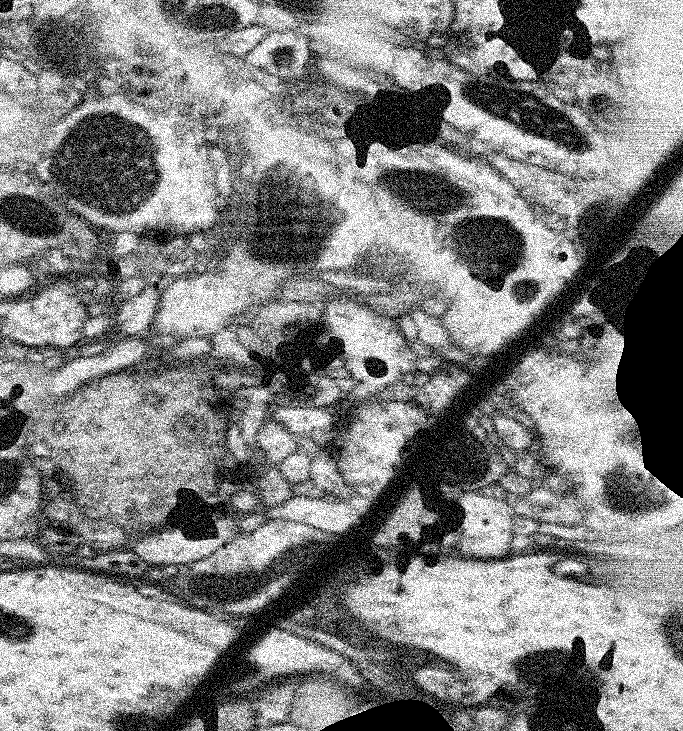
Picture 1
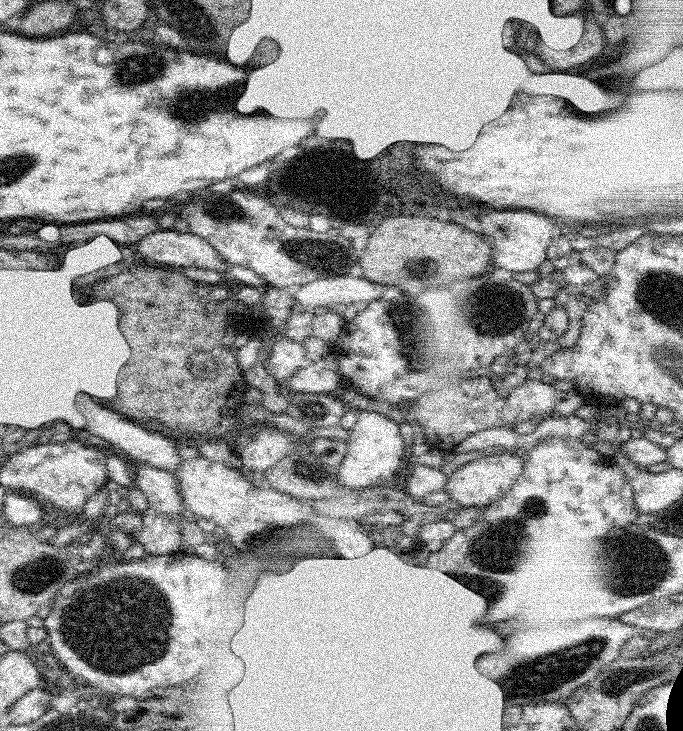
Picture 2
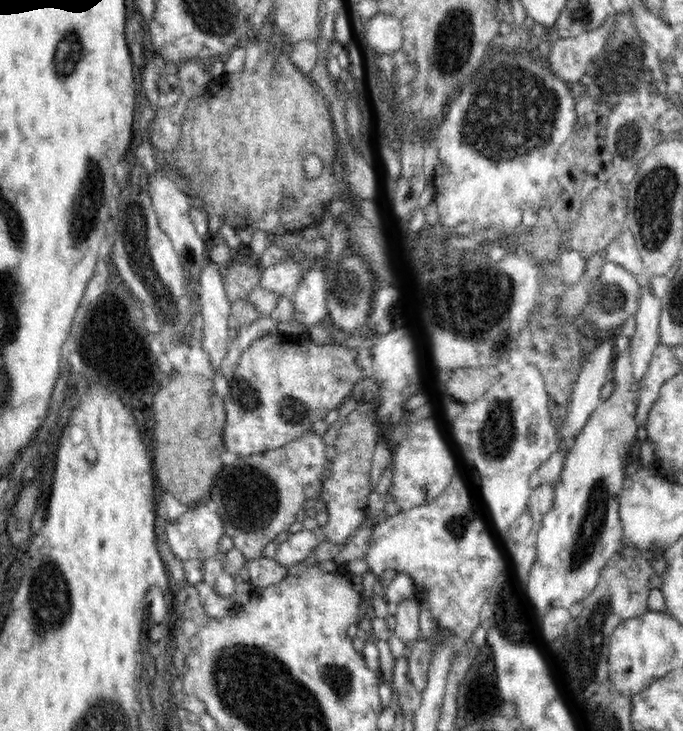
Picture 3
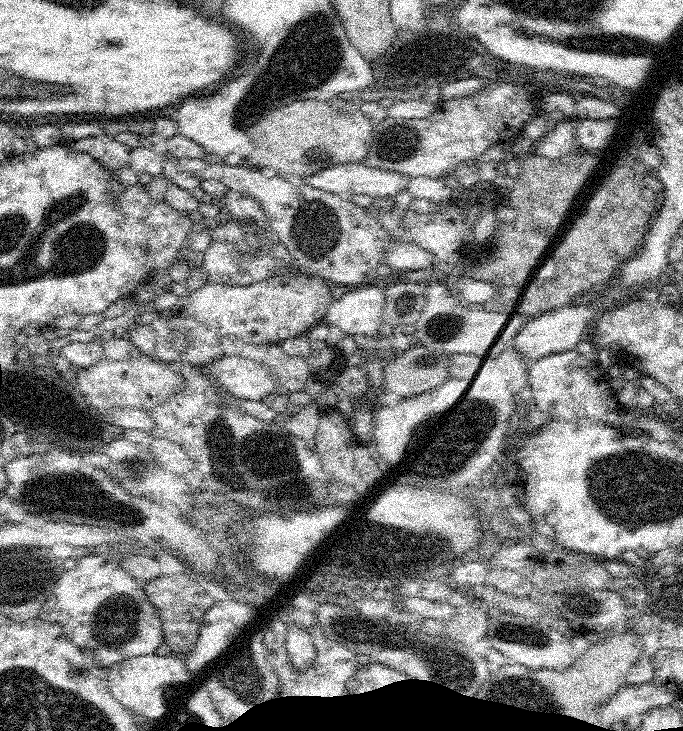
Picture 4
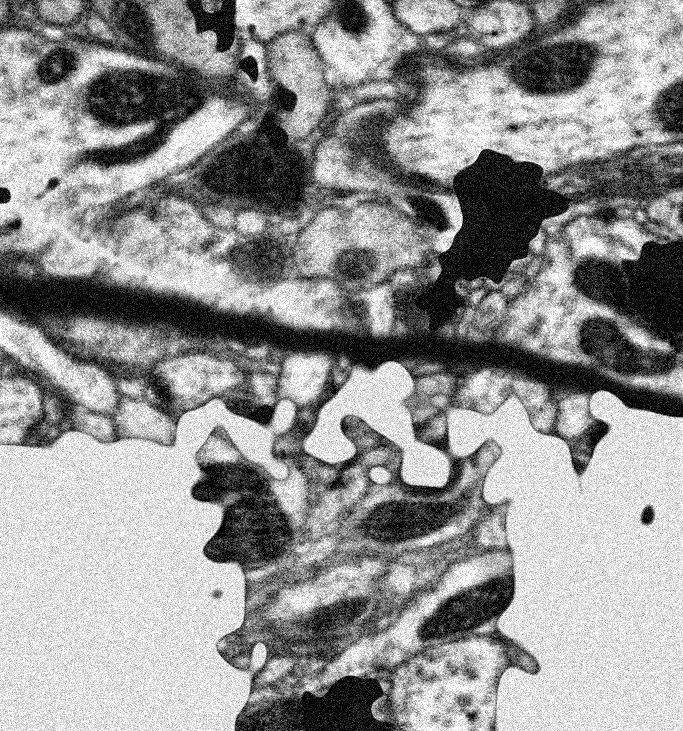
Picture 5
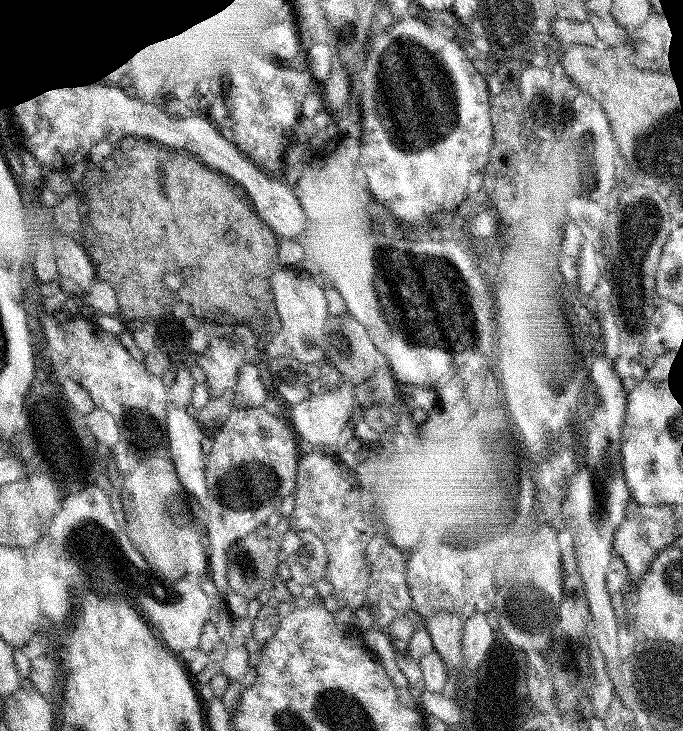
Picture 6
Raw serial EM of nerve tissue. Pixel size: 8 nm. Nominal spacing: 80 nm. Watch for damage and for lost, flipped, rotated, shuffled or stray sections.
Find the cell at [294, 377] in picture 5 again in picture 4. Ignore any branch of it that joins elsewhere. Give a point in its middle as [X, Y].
[361, 311]

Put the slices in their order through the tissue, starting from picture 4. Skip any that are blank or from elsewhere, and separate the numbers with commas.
4, 6, 5, 2, 1, 3

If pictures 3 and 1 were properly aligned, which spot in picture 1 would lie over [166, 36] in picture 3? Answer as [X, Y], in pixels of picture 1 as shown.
[11, 531]

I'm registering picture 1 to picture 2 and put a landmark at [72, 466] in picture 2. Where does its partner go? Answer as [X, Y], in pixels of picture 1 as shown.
[58, 323]

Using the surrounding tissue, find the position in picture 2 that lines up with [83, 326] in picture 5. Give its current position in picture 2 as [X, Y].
[153, 409]

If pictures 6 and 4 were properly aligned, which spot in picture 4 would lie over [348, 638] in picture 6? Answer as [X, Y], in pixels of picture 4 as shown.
[145, 281]

